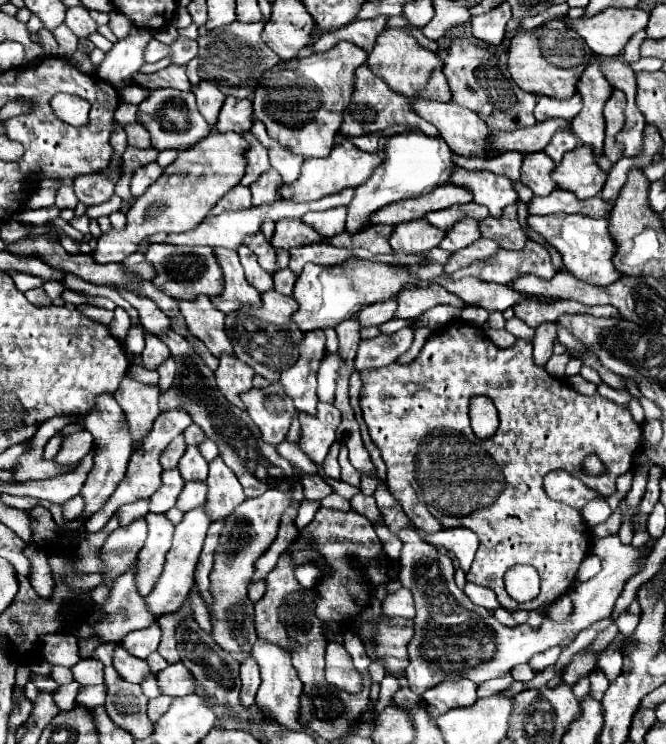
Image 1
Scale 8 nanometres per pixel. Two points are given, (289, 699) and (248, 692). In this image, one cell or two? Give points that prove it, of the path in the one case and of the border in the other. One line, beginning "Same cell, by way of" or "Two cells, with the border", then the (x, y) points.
Two cells, with the border (249, 655), (253, 656), (257, 660), (258, 666), (260, 667), (260, 678), (262, 681), (261, 686), (259, 687), (259, 690), (256, 694), (255, 702)

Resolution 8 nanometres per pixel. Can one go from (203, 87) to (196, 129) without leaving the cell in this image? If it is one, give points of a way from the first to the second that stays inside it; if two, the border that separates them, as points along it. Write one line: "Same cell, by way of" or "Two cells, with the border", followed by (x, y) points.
Two cells, with the border (192, 91), (196, 97), (196, 104), (198, 110), (201, 112), (201, 115), (205, 118), (205, 121), (207, 121), (207, 123), (209, 124), (210, 130)

